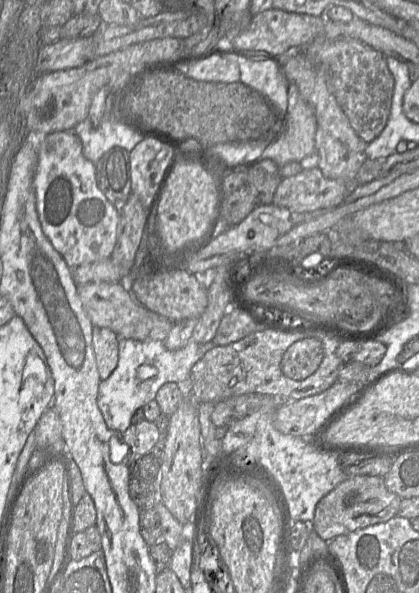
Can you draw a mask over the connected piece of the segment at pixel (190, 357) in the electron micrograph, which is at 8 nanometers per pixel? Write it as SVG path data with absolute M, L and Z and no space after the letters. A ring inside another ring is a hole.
M119 338L118 363L111 375L101 380L97 394L97 405L102 413L106 425L124 433L131 425L131 418L135 411L155 400L162 385L168 382L177 383L184 398L192 395L191 369L209 350L216 345L213 341L197 343L190 340L184 347L168 350L163 341Z

